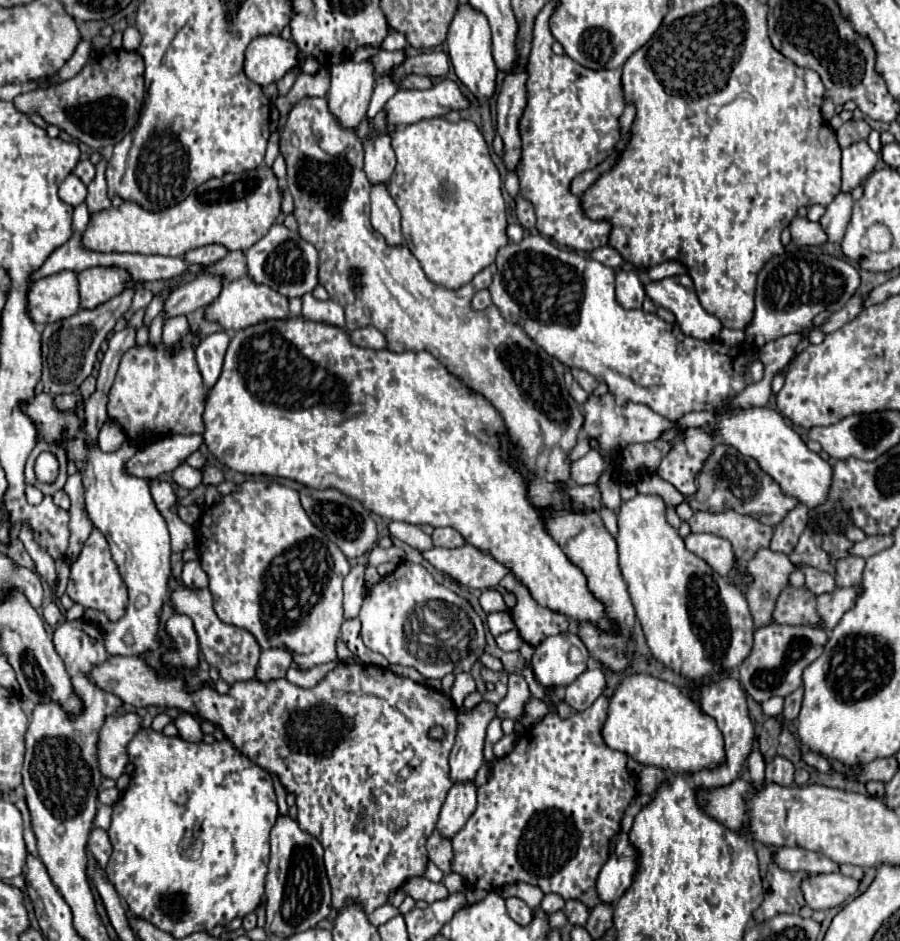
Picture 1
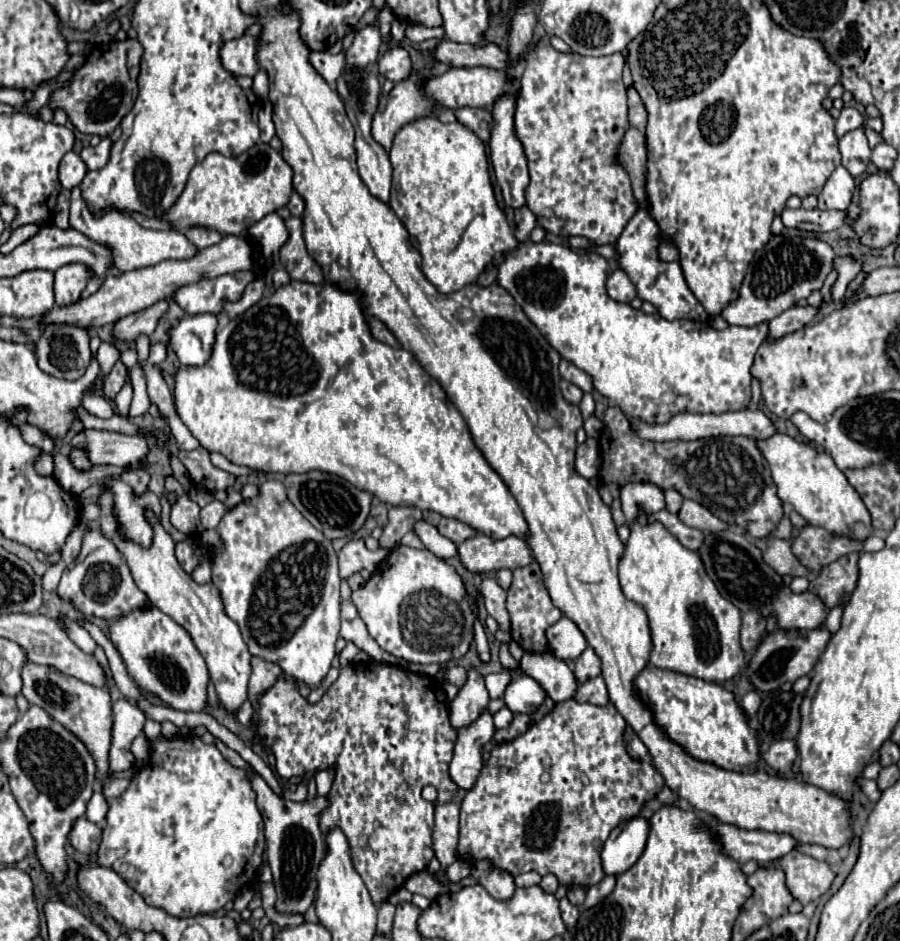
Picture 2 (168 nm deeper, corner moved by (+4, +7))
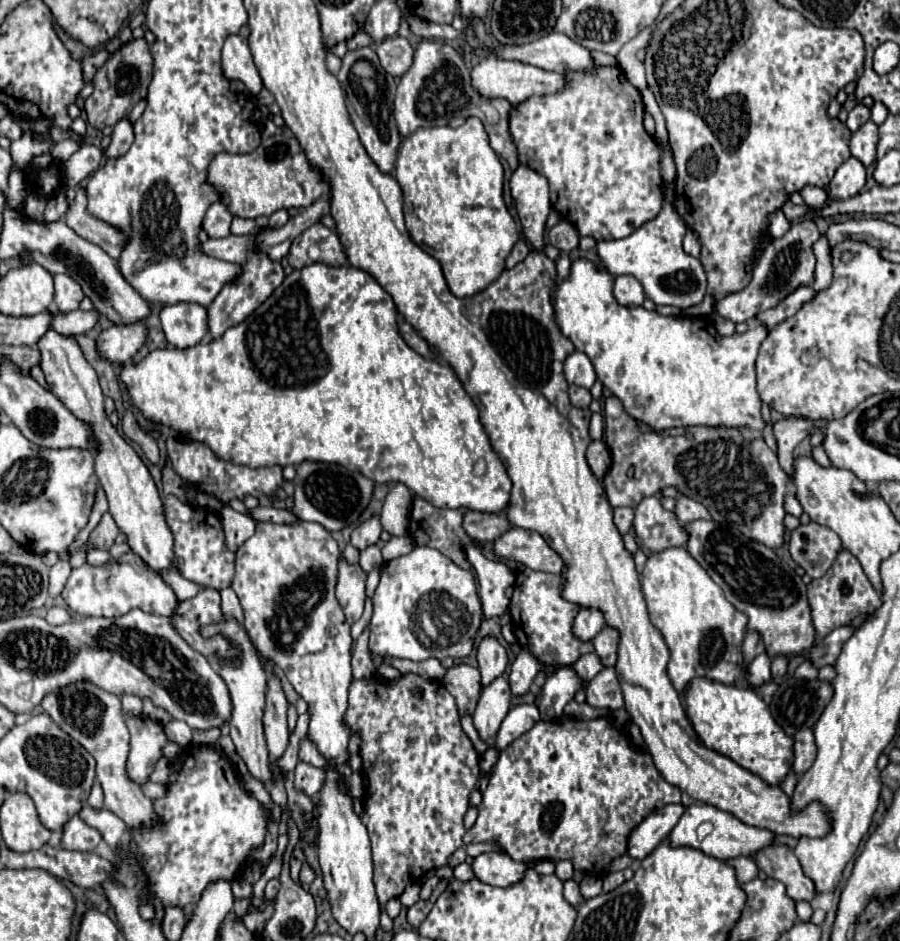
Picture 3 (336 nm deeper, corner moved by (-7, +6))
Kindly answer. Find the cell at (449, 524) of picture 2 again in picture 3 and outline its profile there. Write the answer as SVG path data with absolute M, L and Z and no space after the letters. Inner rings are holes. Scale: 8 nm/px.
M467 510L463 518L465 532L477 542L491 542L497 540L503 532L509 530L509 520L503 514L487 514L487 512L473 512Z

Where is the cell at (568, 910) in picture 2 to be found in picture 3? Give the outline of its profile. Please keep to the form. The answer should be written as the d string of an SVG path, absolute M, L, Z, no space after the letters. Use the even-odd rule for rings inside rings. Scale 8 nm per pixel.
M571 878L571 880L565 880L563 882L563 894L565 894L565 900L573 906L579 906L579 902L583 900L581 898L581 892L579 892L579 884Z

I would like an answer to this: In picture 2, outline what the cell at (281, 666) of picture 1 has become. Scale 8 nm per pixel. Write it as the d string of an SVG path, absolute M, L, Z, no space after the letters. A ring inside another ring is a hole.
M252 657L252 673L250 673L250 683L248 683L248 699L256 703L256 697L262 695L268 687L274 685L274 681L280 677L280 667L276 663L268 663L264 659Z

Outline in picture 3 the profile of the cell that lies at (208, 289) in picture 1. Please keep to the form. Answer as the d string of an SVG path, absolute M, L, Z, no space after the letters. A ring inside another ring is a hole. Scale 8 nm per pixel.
M145 324L111 326L95 338L95 346L103 360L111 364L123 364L129 362L133 354L143 346L145 336L147 336Z

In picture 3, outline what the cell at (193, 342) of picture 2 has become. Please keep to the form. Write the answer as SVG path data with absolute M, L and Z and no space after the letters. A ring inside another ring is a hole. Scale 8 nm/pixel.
M167 304L159 312L163 332L171 346L189 348L207 336L207 310L201 304Z

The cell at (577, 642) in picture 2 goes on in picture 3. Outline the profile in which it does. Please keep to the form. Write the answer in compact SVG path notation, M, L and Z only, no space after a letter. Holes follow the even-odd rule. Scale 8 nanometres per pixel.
M581 608L581 612L575 618L573 632L581 640L593 640L601 628L605 626L605 616L597 608Z

